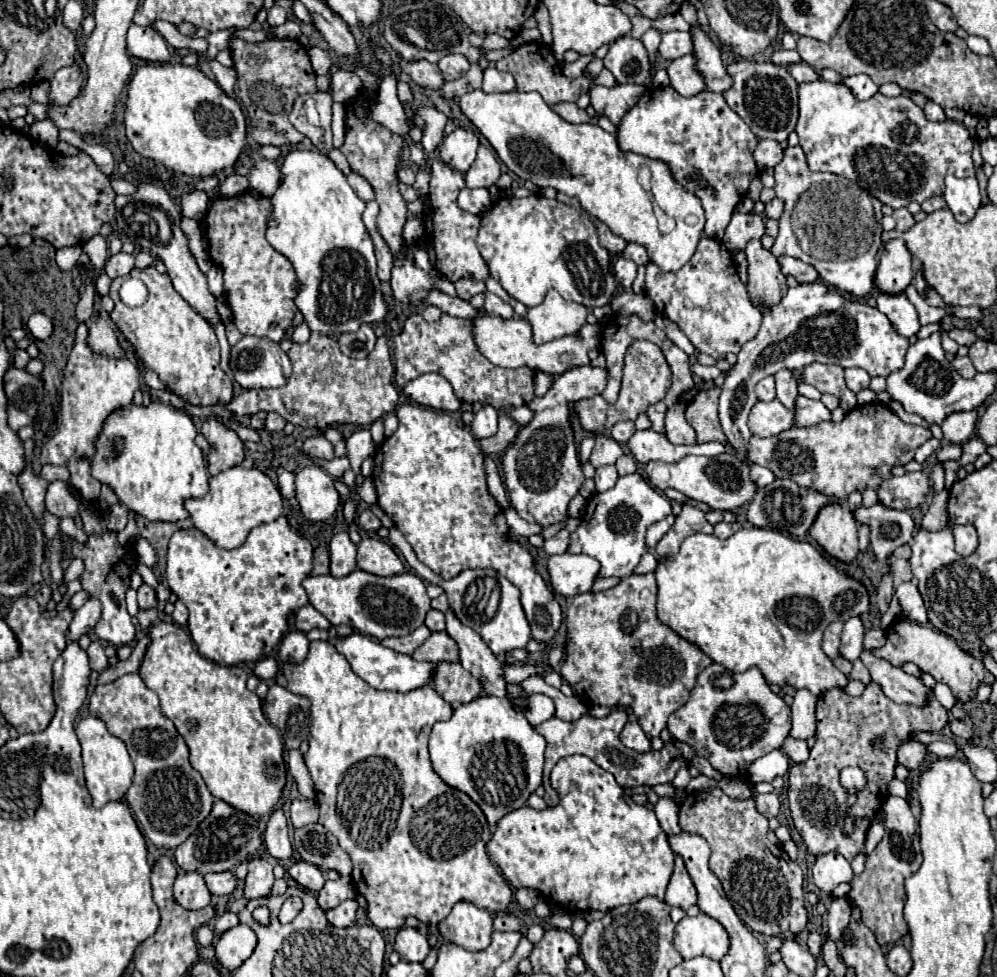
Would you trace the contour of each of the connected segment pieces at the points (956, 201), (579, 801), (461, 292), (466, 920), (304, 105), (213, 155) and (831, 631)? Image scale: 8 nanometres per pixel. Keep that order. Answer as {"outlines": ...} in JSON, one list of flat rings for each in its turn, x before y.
{"outlines":[[[946,176,944,200,958,222,966,224,968,220,972,220,976,210,980,208,980,194,978,194,976,178,974,176,970,178]],[[580,754,562,758,552,768,550,780,560,802,554,808,534,810,524,806,516,812,510,812,504,816,504,820,498,820,498,828,486,844,490,860,500,868,508,884,514,890,536,890,550,906,568,914,576,914,580,904,584,904,584,910,608,912,622,904,634,904,644,896,656,896,658,900,664,900,664,892,672,876,674,854,654,810,634,804,634,800,616,784,610,772,602,770,590,758]],[[472,278,458,280,454,286,456,286,456,292,462,300,470,300,474,294,480,294,486,290,486,284,482,280,472,280]],[[458,902,452,912,438,924,438,930,444,940,454,942,470,952,488,948,494,932,490,912,468,902]],[[318,92,318,94,298,96,290,112,290,122,296,130,308,136,320,152,328,154,330,150,334,150,332,132,330,132,330,122,332,122,330,94]],[[158,62,140,66,132,74,128,84,124,124,126,124,126,136,140,156,164,164,174,172,182,172,196,178,214,176,224,168,234,166,246,144,246,118,240,104,234,98,226,96,222,88,202,70,184,64]],[[832,622,824,630,824,640,822,640,822,650,826,652,828,658,838,658,838,646,840,646,840,632,842,632,842,622]]]}

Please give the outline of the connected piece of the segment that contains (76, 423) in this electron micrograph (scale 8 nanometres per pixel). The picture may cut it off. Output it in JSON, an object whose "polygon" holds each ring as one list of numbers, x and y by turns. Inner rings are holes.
{"polygon":[[80,324,76,330,76,344,68,356,68,364,64,368,64,378,62,378,62,390,60,390,62,426,56,432,56,436,52,436,44,444,40,460,42,460,42,464,68,466,76,474,80,470,78,478,72,476,72,484,76,484,76,486,80,484,80,488,76,488,80,492,80,496,86,502,94,504,100,494,100,482,90,476,90,466,80,466,80,456,94,454,94,440,96,440,98,432,102,430,102,422,106,420,106,416,110,412,114,412,116,408,132,404,132,396,140,386,140,372,138,372,136,364,130,362,128,358,100,356,98,352,94,352,88,346,86,338,88,338,88,328,84,324]]}

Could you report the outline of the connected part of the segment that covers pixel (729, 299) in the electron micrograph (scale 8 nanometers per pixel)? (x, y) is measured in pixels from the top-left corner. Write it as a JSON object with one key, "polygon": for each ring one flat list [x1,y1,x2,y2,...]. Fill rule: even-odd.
{"polygon":[[702,236,694,256,678,272,664,272,650,262,646,266,646,290,658,314,666,314,676,322,694,348,714,360,724,360,726,354,740,352,754,338,754,324,758,324,760,310,752,304,746,286,740,282,726,246,718,240]]}

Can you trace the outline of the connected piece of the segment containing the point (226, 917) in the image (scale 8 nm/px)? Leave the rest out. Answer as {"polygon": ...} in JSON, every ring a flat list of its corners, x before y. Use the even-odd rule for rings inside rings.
{"polygon":[[224,912,224,914,216,916,216,920,214,920,214,932,222,934,222,932,234,928,236,924,238,924,238,916,232,914,232,912]]}

